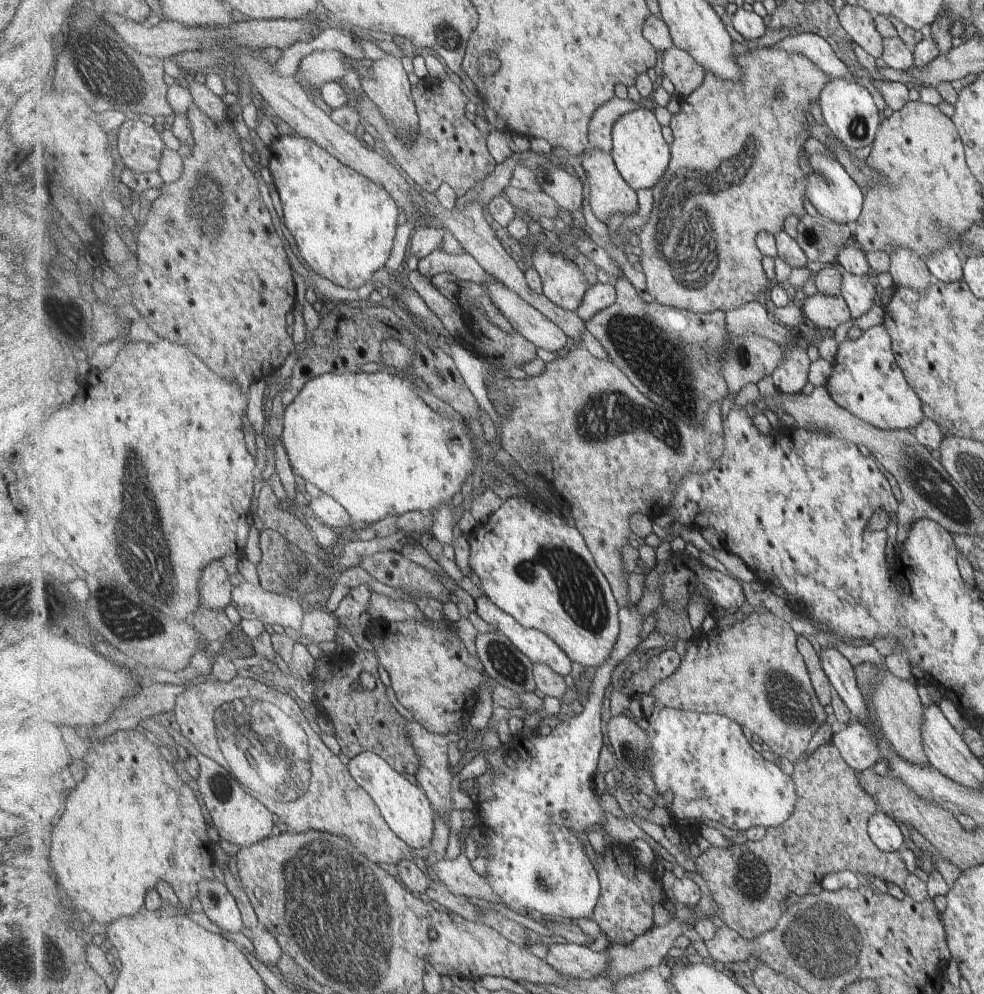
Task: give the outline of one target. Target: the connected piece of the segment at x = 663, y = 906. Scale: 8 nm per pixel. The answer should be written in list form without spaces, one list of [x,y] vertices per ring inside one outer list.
[[[607,840],[601,853],[596,852],[598,874],[602,883],[601,902],[592,920],[597,922],[601,933],[606,934],[611,946],[630,946],[640,936],[654,930],[658,922],[668,922],[668,900],[662,877],[654,872],[652,866],[644,867],[638,858],[632,841],[629,843]]]

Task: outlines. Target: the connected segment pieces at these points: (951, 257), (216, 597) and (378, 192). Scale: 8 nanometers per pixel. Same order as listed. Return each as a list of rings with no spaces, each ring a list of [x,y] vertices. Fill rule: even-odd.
[[[948,247],[926,256],[926,266],[935,280],[950,284],[962,281],[963,258],[954,248]]]
[[[223,558],[212,563],[204,573],[204,578],[200,582],[200,592],[202,600],[200,604],[212,610],[226,610],[232,606],[232,591],[234,586],[230,582],[228,568],[224,566]]]
[[[298,132],[276,140],[270,149],[270,169],[276,181],[279,212],[304,260],[319,275],[349,289],[362,288],[370,280],[376,279],[376,273],[388,264],[392,256],[400,224],[401,207],[389,190],[330,154],[326,147],[320,146],[312,138]]]

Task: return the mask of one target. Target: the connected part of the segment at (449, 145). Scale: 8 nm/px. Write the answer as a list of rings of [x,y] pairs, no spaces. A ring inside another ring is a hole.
[[[452,78],[446,80],[422,79],[418,86],[414,87],[414,96],[417,99],[418,112],[421,115],[422,134],[414,148],[406,148],[400,140],[394,136],[394,126],[382,112],[382,108],[366,94],[362,100],[358,100],[358,92],[352,90],[344,80],[339,84],[345,89],[352,102],[358,104],[362,121],[367,121],[384,136],[386,148],[394,156],[421,190],[429,193],[437,193],[446,183],[456,189],[459,195],[468,194],[476,184],[486,180],[498,166],[494,160],[488,142],[482,136],[482,130],[468,118],[468,94],[462,90],[460,84],[456,84]]]

